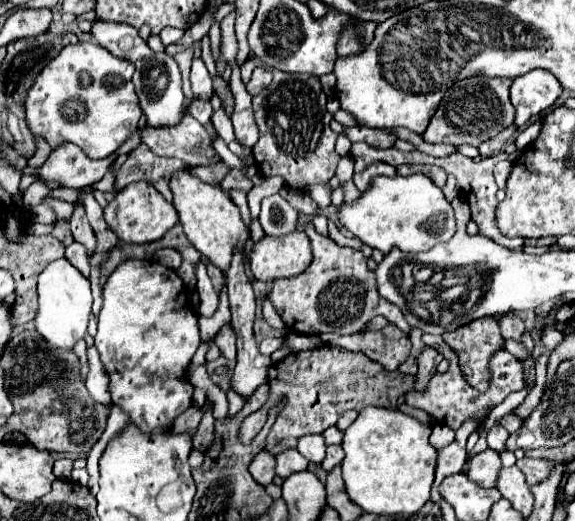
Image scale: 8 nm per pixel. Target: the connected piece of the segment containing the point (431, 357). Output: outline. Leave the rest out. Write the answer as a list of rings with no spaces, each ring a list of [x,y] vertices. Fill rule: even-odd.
[[[425,347],[425,351],[421,353],[421,357],[417,359],[419,363],[419,371],[415,375],[415,391],[425,391],[429,385],[429,379],[435,375],[437,365],[443,357],[439,353],[435,353],[431,347]]]

